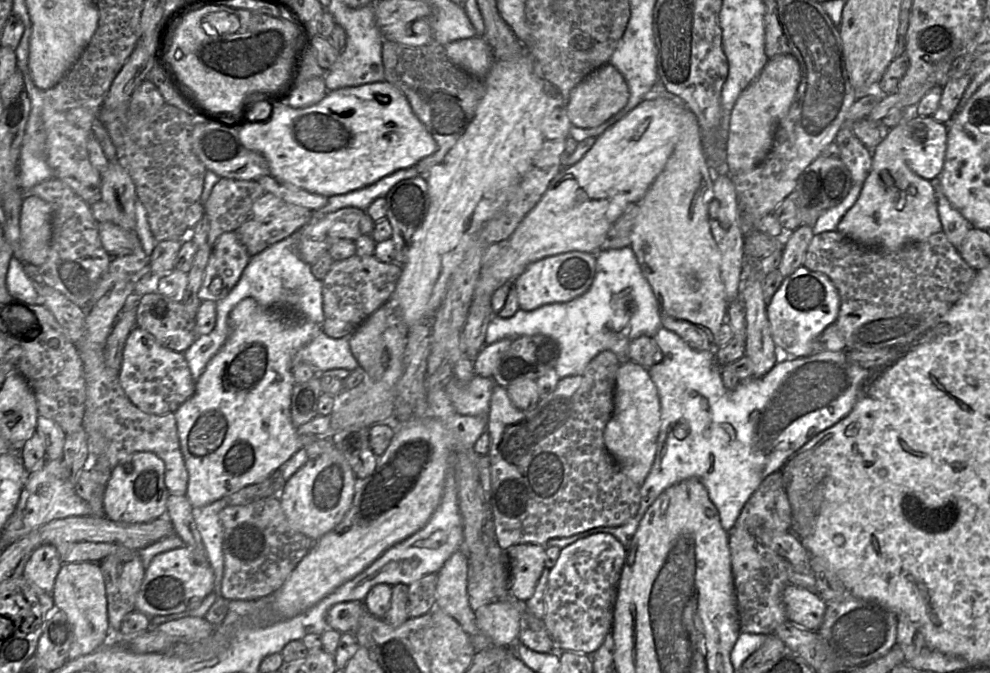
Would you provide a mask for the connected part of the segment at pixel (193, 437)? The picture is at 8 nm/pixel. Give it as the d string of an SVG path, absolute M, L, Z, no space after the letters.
M246 297L236 304L230 311L228 317L229 334L218 352L207 363L203 373L195 381L193 394L186 399L174 412L180 448L188 472L188 486L186 497L192 507L204 507L217 500L220 500L232 493L235 493L245 486L262 482L271 474L279 472L282 466L302 447L314 441L317 435L300 437L297 427L291 419L291 394L294 386L292 378L293 358L298 350L312 341L322 330L321 326L308 319L296 316L295 313L281 313L274 309L261 307L252 297Z

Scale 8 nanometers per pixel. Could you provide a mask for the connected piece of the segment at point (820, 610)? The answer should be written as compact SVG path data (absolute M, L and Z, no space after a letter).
M787 585L782 595L787 621L817 631L821 626L827 604L815 591L797 585Z

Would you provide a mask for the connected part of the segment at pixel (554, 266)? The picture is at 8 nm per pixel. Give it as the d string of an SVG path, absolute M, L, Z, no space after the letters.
M571 251L545 257L530 264L513 282L519 309L535 310L546 304L566 303L586 292L591 286L596 270L595 254Z

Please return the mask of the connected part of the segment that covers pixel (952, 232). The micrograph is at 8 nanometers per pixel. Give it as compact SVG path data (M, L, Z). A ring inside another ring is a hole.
M939 176L929 181L934 187L942 231L958 251L959 246L973 226L944 195Z

